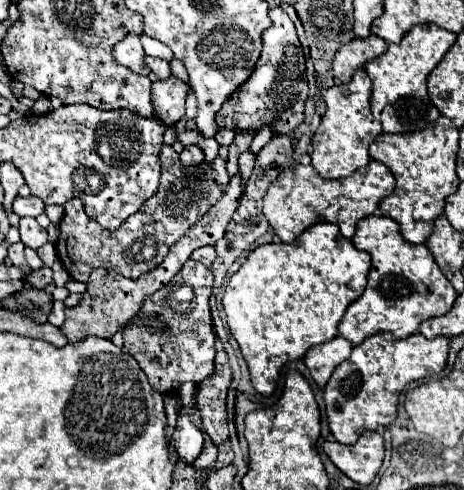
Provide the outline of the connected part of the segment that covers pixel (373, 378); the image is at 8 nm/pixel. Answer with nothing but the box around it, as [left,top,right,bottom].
[324,332,448,444]

